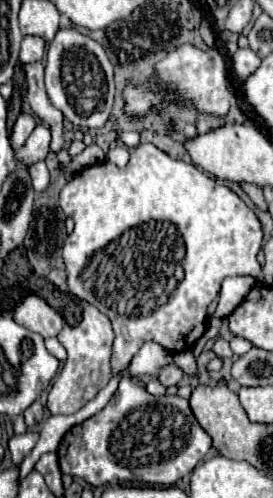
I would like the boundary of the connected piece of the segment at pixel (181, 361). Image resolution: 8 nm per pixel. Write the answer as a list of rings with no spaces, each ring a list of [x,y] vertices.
[[[188,351],[175,354],[173,356],[173,363],[179,368],[182,368],[186,375],[197,375],[199,373],[196,359],[193,354]]]

